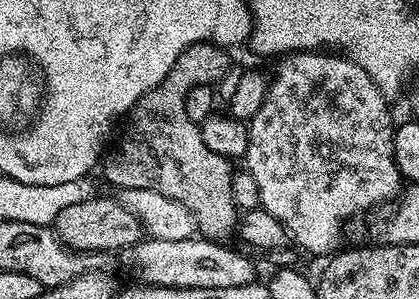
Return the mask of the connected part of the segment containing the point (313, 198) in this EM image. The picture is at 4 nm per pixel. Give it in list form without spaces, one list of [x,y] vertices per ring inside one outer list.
[[[296,51],[288,53],[278,62],[275,69],[275,77],[270,78],[265,103],[257,111],[257,115],[249,122],[249,147],[245,158],[245,169],[257,179],[257,191],[259,192],[259,204],[262,209],[269,211],[273,219],[277,219],[287,230],[290,240],[294,242],[300,250],[308,249],[311,253],[327,253],[331,255],[340,248],[339,236],[343,233],[343,224],[350,217],[355,217],[358,213],[363,213],[366,209],[375,209],[378,205],[394,202],[401,193],[401,178],[399,168],[395,162],[393,153],[393,139],[395,138],[396,122],[391,122],[391,109],[388,98],[384,97],[373,79],[357,63],[353,63],[348,57],[342,55],[328,55],[323,51]]]

